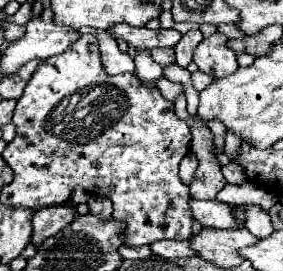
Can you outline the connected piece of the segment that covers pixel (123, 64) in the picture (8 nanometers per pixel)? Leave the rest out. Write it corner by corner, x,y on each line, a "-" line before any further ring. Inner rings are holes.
81,27
78,32
94,33
100,45
100,57
102,57
102,67
108,75
120,75
120,73
134,73
134,63
128,53
120,53
116,47
116,41
108,35
108,31
94,29
91,27

